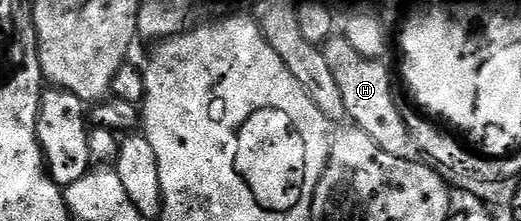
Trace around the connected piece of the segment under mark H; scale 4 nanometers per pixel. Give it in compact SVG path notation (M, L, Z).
M342 34L333 35L323 45L323 49L326 54L326 63L329 64L334 78L338 82L338 90L342 94L344 116L352 119L349 121L355 127L366 130L366 134L370 134L370 138L374 138L374 142L378 142L378 146L382 146L382 150L386 150L386 154L405 155L409 151L407 148L410 148L410 137L406 122L402 122L402 114L398 114L398 106L394 106L393 83L388 73L389 65L383 59L371 60L358 54L358 50L354 50L354 46L350 46L350 42L346 42L346 38Z

